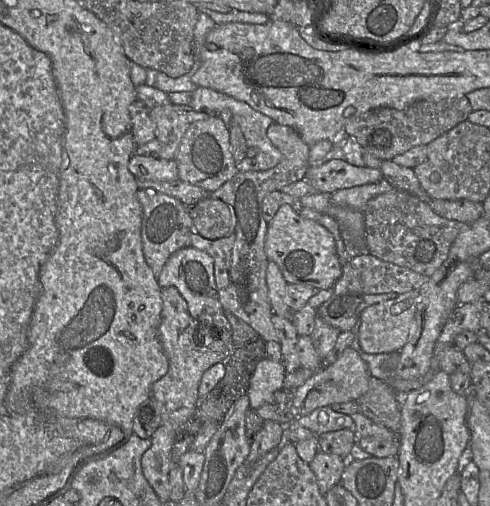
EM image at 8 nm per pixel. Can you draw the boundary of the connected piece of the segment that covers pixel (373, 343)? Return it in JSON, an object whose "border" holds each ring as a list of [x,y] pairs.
{"border":[[[419,290],[399,294],[395,299],[367,307],[361,313],[359,343],[362,350],[369,354],[399,352],[414,336],[416,331],[416,306]]]}

